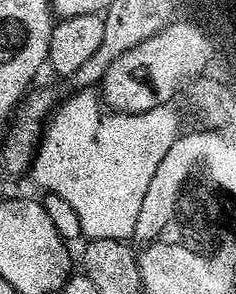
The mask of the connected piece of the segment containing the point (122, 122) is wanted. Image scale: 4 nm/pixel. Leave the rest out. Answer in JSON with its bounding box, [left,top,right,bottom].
[32,88,180,239]

